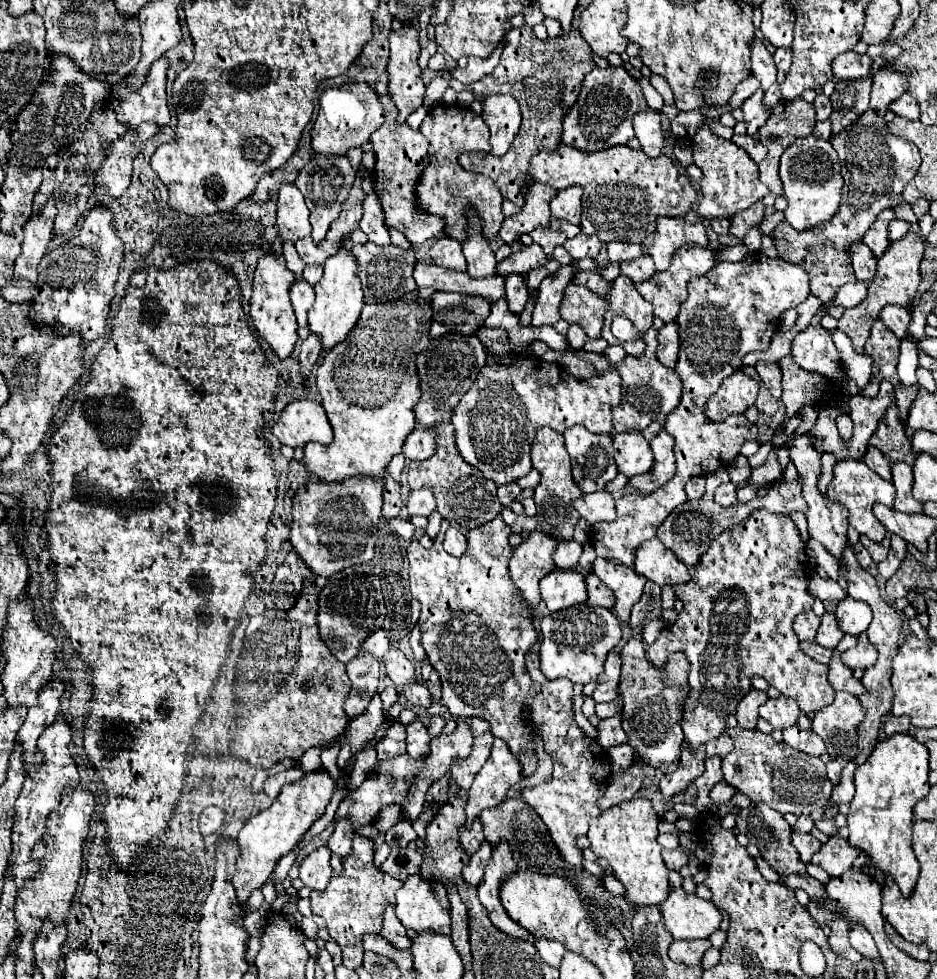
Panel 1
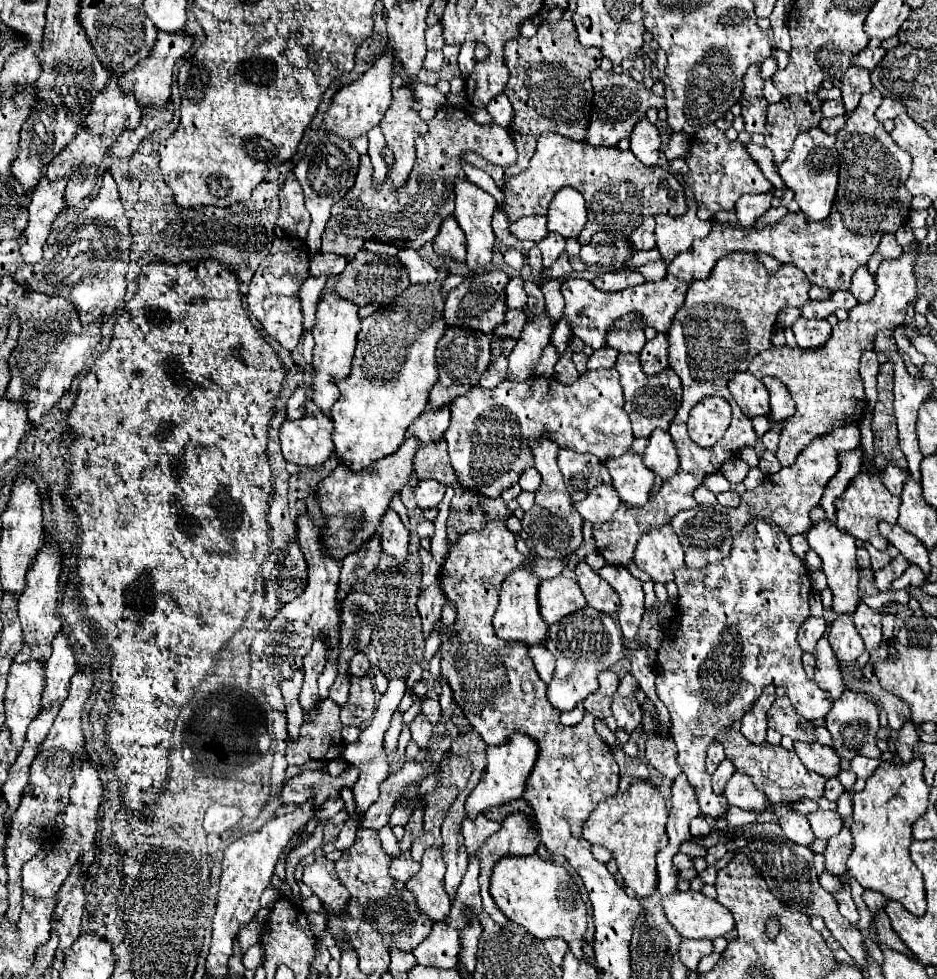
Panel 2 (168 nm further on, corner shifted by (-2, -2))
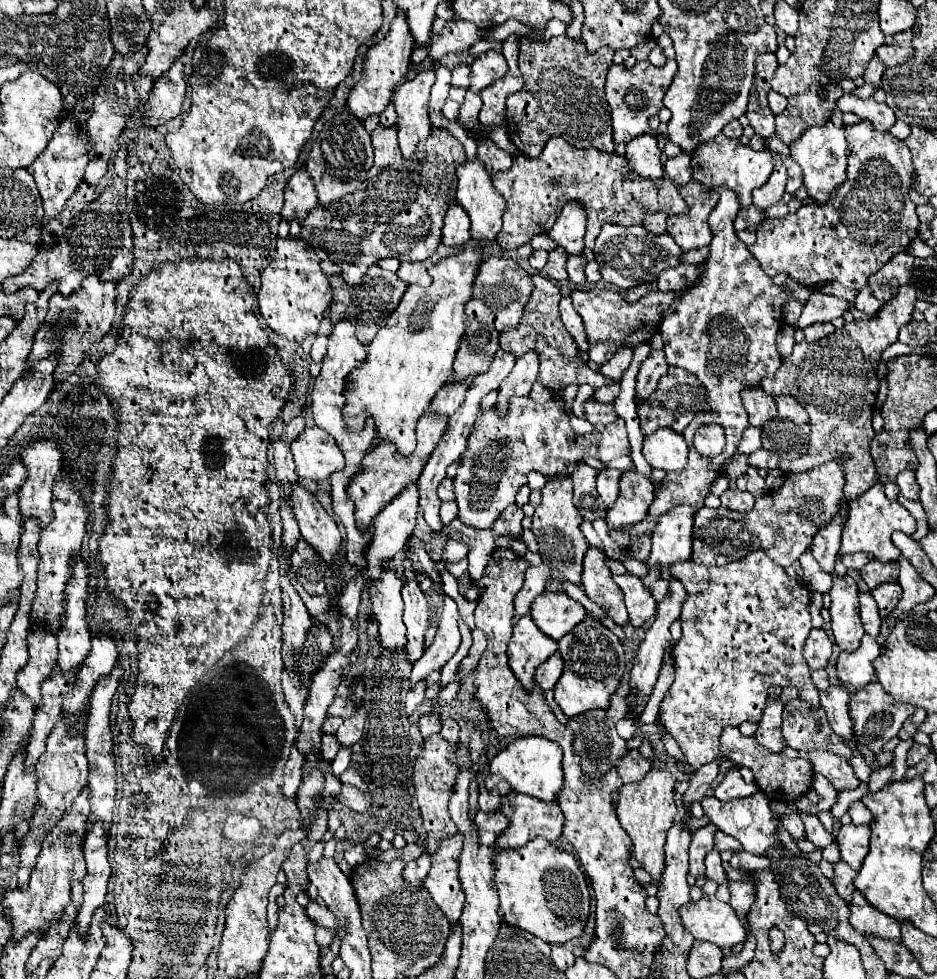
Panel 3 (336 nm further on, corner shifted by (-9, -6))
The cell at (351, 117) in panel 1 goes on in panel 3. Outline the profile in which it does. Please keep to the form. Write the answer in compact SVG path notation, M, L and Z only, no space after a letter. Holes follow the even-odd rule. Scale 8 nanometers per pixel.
M397 10L397 16L391 22L389 34L367 52L367 58L365 58L365 64L363 64L363 76L349 92L347 106L349 106L351 114L355 114L355 118L365 120L369 116L381 114L387 108L387 104L391 102L393 90L399 86L399 82L403 80L403 76L409 70L409 58L411 58L413 48L415 48L415 42L411 38L407 20L405 20L403 12Z

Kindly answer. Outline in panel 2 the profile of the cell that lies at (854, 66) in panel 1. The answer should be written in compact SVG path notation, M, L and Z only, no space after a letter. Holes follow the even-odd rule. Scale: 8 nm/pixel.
M866 48L860 54L856 54L856 58L852 58L852 64L866 66L868 70L874 70L874 66L884 58L884 54L886 54L884 48Z

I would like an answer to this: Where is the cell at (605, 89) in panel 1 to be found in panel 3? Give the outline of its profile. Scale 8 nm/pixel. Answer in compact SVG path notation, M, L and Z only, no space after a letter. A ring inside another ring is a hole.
M668 59L663 68L655 68L649 62L637 62L633 68L621 66L611 66L607 72L607 82L605 82L605 96L611 106L611 122L613 122L613 142L629 142L635 136L647 132L647 120L653 114L659 114L663 108L663 96L677 74L677 62L675 59Z

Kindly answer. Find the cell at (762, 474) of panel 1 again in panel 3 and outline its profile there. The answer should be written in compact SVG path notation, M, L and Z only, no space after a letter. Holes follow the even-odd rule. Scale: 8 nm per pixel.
M899 286L897 296L885 302L875 316L849 322L841 330L835 330L831 336L813 344L795 344L791 356L783 358L775 376L761 380L761 388L767 394L797 396L811 418L811 440L807 454L797 460L781 460L779 468L783 472L805 472L823 460L849 454L851 460L845 468L847 482L843 488L847 500L861 496L877 482L879 474L869 452L869 444L875 436L871 428L871 414L879 388L877 362L883 350L897 342L899 328L913 318L915 300L917 296L913 286Z

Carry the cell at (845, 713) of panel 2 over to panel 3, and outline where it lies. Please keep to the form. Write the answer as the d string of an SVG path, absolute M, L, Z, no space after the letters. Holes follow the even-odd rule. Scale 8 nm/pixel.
M871 682L863 688L859 688L851 700L849 700L849 716L853 720L853 734L857 744L861 746L869 746L871 752L881 752L881 746L891 740L893 736L897 736L901 724L913 714L913 706L911 704L901 704L895 702L883 688L879 682Z

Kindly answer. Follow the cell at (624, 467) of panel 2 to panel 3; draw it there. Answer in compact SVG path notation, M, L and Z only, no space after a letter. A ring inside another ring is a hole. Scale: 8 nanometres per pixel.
M627 470L619 482L619 498L607 512L609 528L625 528L641 522L653 502L653 482L651 478Z

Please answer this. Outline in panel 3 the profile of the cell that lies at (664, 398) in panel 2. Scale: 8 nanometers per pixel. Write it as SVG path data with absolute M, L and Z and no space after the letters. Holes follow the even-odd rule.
M671 366L667 376L663 376L659 380L659 386L651 394L651 398L637 404L639 428L641 428L643 436L651 436L659 426L661 428L671 428L671 430L681 434L689 424L689 412L695 414L695 412L707 410L707 408L709 408L709 404L705 402L705 388L699 384L699 380L691 372Z

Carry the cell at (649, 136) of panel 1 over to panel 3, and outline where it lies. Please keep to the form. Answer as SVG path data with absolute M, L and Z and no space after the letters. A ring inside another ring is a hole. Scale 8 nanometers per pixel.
M641 134L627 144L627 160L631 170L641 174L643 178L663 178L661 166L661 150L657 148L657 140L653 134Z

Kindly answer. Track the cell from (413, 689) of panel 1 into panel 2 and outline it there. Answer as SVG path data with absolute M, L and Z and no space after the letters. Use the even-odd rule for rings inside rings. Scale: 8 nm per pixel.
M422 698L422 712L426 714L426 718L432 722L432 724L438 724L440 720L440 704L436 700L430 700L430 698Z

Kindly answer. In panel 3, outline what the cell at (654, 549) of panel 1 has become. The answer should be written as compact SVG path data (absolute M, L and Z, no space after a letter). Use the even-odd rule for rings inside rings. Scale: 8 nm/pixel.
M677 506L659 518L651 534L651 554L645 560L649 570L663 570L673 562L691 560L693 514L691 506Z

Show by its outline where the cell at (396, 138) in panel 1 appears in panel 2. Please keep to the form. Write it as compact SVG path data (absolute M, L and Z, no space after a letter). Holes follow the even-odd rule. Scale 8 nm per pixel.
M402 86L398 90L392 90L392 104L388 108L388 112L384 114L384 120L380 122L380 126L384 128L384 136L386 136L386 144L388 148L394 152L396 160L394 160L394 166L390 170L390 182L394 188L400 188L404 186L410 170L412 170L412 164L416 160L416 148L414 148L414 140L420 136L420 132L428 132L428 124L418 116L418 104L414 102L414 92L408 88L408 86Z

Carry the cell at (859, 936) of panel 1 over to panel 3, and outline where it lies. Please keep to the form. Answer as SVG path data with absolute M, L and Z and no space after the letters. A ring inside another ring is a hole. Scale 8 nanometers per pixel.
M839 860L835 866L835 878L831 880L835 890L839 892L839 896L845 900L845 902L851 902L851 892L855 892L855 886L853 886L853 878L855 878L855 870L849 868L843 860Z

